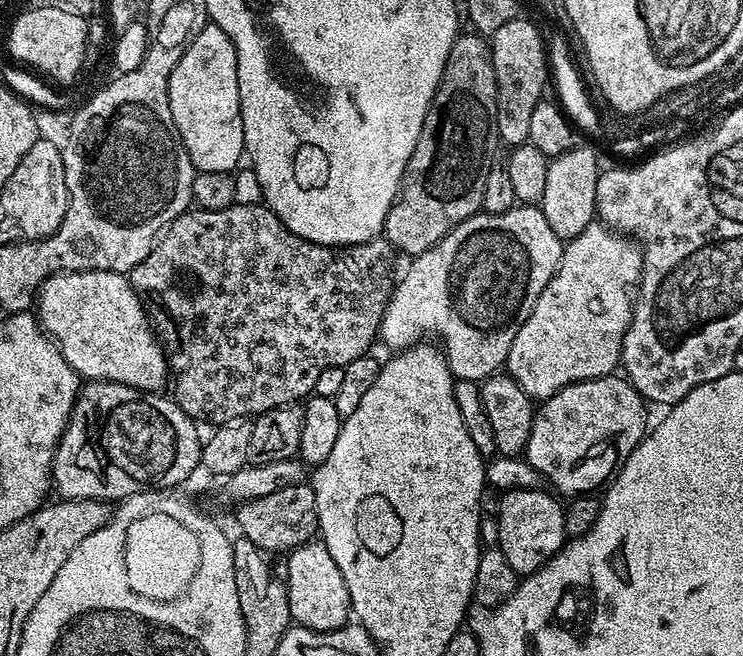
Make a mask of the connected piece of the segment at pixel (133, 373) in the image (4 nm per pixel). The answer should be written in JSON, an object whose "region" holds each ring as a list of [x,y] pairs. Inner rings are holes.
{"region":[[[65,272],[58,276],[50,277],[45,282],[38,293],[38,304],[40,300],[40,312],[38,311],[38,319],[41,328],[48,333],[49,336],[55,340],[60,353],[66,358],[66,362],[71,368],[81,376],[85,381],[95,382],[97,380],[109,380],[112,384],[125,384],[131,388],[137,388],[139,392],[150,392],[153,394],[159,393],[160,388],[164,384],[164,379],[169,379],[170,376],[170,360],[164,352],[160,349],[160,344],[156,341],[156,336],[152,333],[152,328],[148,325],[148,316],[144,313],[146,309],[145,301],[142,299],[139,292],[132,287],[132,281],[123,272]]]}

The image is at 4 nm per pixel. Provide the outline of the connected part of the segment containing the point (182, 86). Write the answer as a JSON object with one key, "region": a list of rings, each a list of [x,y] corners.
{"region":[[[211,22],[204,25],[204,29],[192,37],[188,47],[185,48],[178,66],[174,66],[174,74],[170,74],[170,114],[174,114],[174,126],[178,126],[178,134],[190,154],[190,162],[196,167],[197,172],[232,172],[235,164],[239,162],[240,156],[245,155],[244,147],[244,127],[242,126],[242,114],[240,113],[240,95],[238,94],[238,58],[236,57],[236,47],[234,42],[216,24]]]}

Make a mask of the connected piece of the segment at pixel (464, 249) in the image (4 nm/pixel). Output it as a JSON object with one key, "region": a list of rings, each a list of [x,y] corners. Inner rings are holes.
{"region":[[[517,206],[506,210],[502,214],[481,210],[476,215],[466,218],[457,228],[447,232],[432,249],[422,253],[421,256],[415,257],[409,263],[412,265],[405,270],[404,277],[401,280],[399,277],[398,283],[392,289],[392,296],[388,299],[388,308],[384,312],[384,317],[380,323],[379,339],[382,344],[384,340],[385,346],[392,348],[391,350],[403,350],[421,343],[425,337],[432,336],[437,332],[444,339],[442,351],[444,359],[448,361],[448,368],[451,369],[453,377],[456,380],[483,381],[497,370],[505,367],[510,354],[510,346],[514,342],[518,330],[522,330],[522,322],[526,322],[526,318],[530,318],[530,314],[534,310],[534,302],[538,302],[538,294],[542,294],[542,290],[546,290],[550,278],[559,270],[560,259],[563,256],[564,244],[558,238],[558,234],[554,234],[554,230],[550,230],[550,222],[546,222],[546,214],[538,206]]]}

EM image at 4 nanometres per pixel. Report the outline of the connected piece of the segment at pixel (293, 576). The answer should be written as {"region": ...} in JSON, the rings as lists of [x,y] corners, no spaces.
{"region":[[[309,542],[293,548],[287,553],[286,563],[290,614],[299,627],[333,632],[349,623],[352,603],[346,590],[346,578],[342,578],[342,570],[338,570],[334,558],[330,558],[330,550],[326,550],[322,542]]]}

